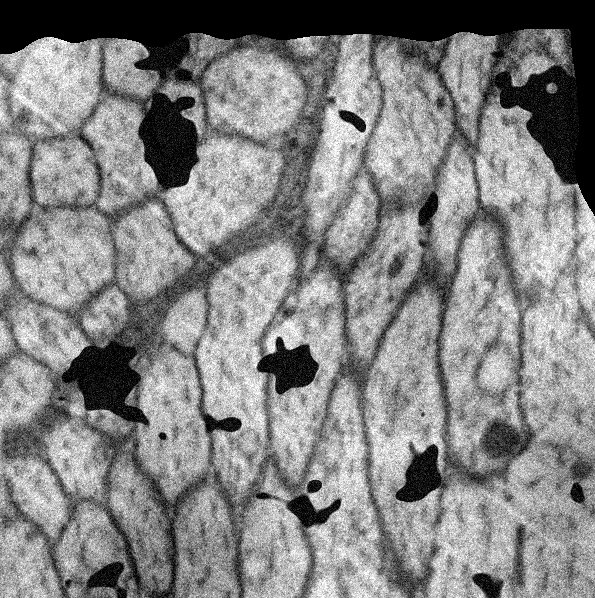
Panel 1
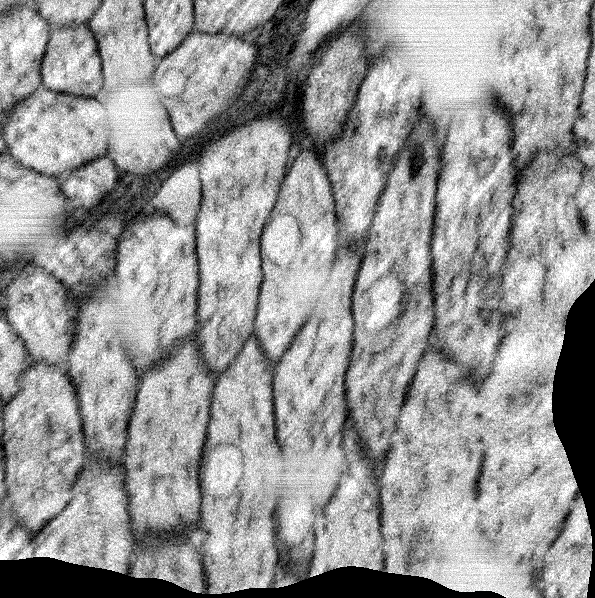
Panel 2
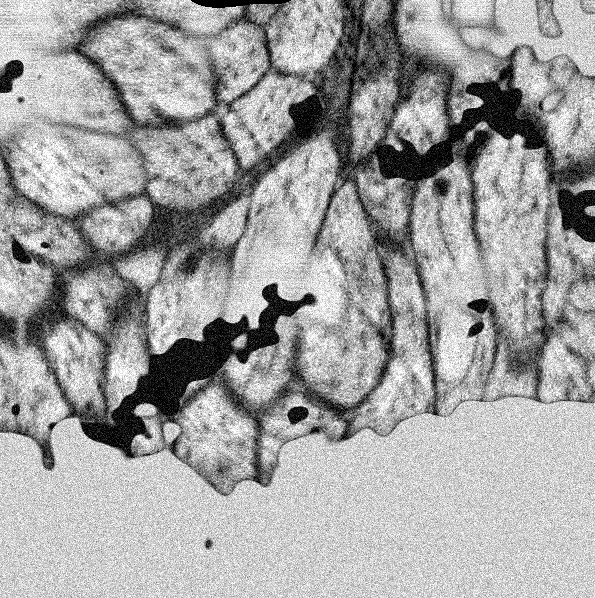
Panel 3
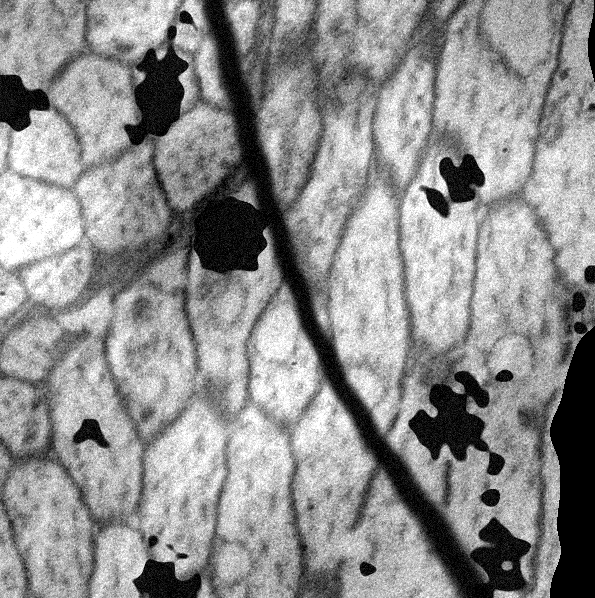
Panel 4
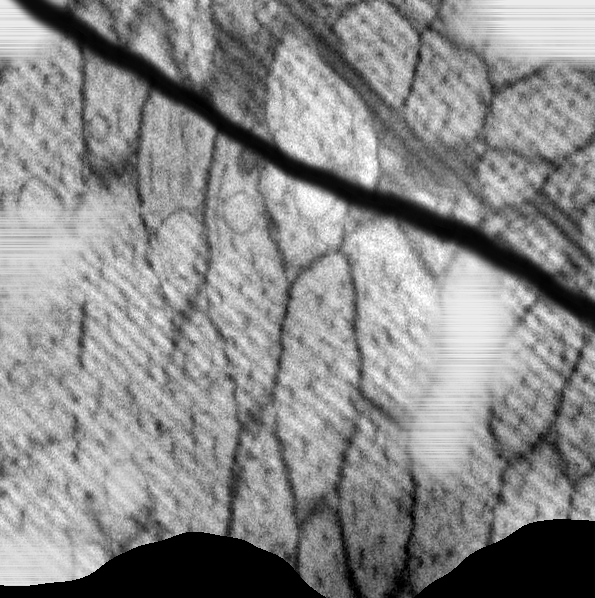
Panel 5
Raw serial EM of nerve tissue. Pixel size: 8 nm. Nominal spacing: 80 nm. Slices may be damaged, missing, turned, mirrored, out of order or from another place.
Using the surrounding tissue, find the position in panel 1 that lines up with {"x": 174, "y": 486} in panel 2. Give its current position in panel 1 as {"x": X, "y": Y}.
{"x": 217, "y": 588}

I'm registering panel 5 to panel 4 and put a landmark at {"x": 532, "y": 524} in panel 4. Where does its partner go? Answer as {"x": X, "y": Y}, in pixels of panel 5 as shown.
{"x": 0, "y": 359}

